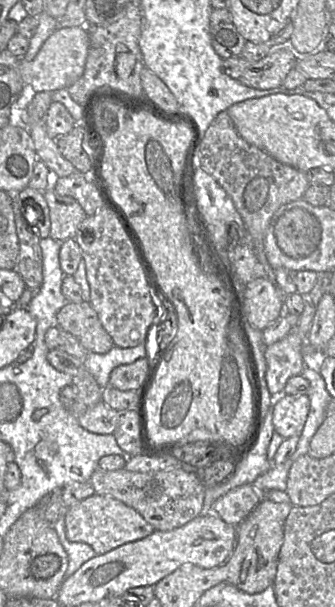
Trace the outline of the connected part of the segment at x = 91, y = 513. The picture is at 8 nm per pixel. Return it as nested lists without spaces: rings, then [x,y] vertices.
[[[109,495],[92,496],[65,509],[65,532],[71,542],[90,545],[97,555],[151,535],[155,531],[135,509]]]

